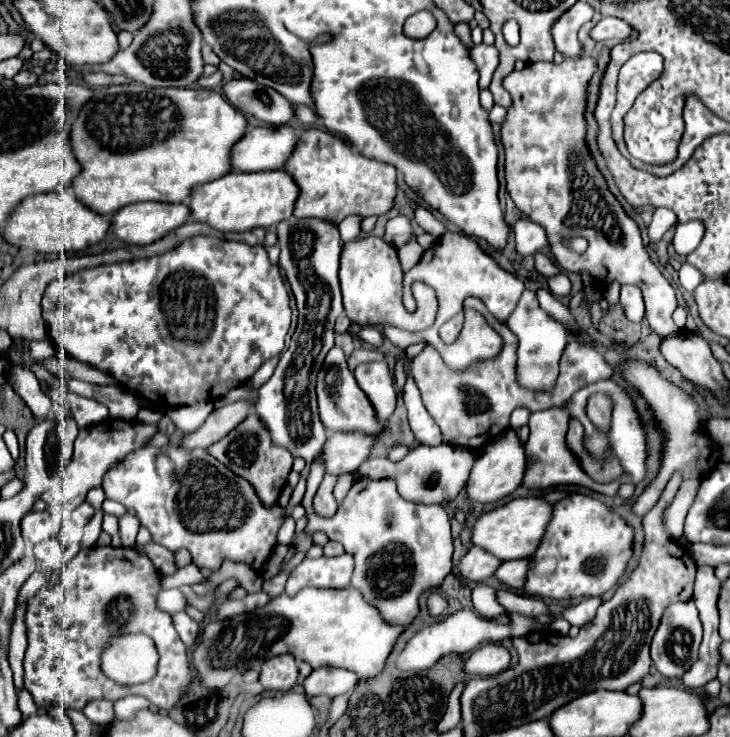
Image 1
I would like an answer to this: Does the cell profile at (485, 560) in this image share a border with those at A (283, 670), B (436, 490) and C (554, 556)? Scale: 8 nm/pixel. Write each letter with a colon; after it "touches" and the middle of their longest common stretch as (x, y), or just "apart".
A: apart
B: apart
C: apart

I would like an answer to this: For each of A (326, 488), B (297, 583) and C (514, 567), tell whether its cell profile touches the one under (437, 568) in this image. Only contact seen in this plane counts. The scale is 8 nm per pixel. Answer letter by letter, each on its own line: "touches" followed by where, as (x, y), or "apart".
A: touches (319, 513)
B: touches (353, 565)
C: apart

